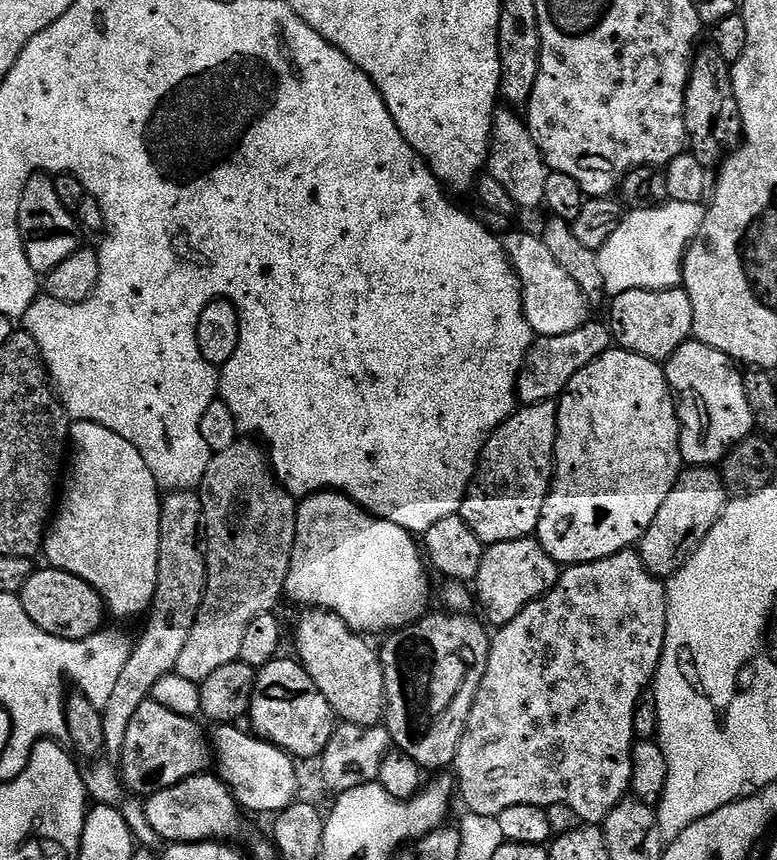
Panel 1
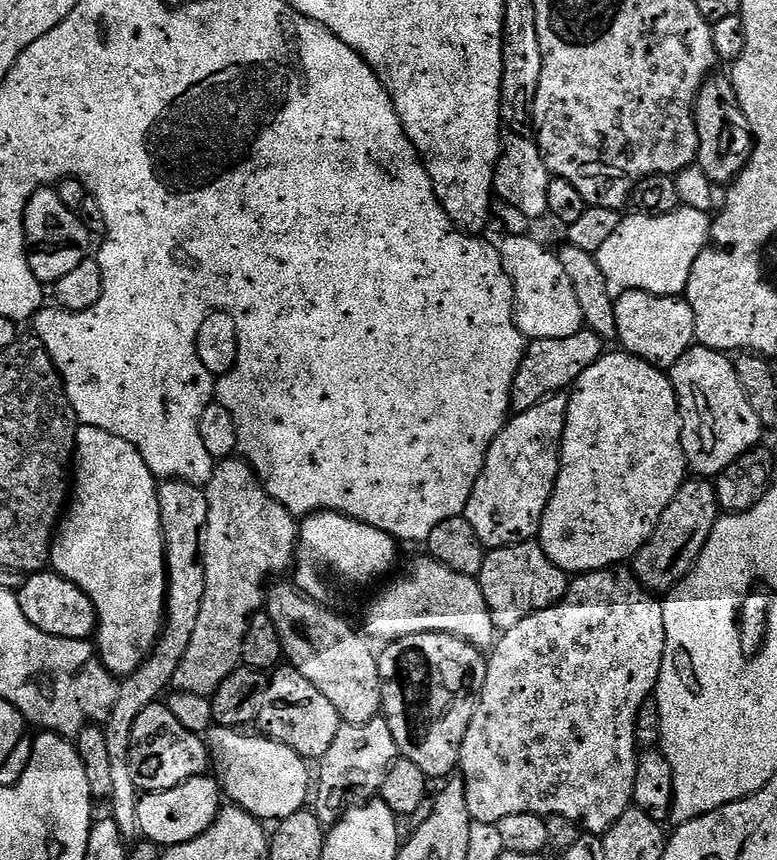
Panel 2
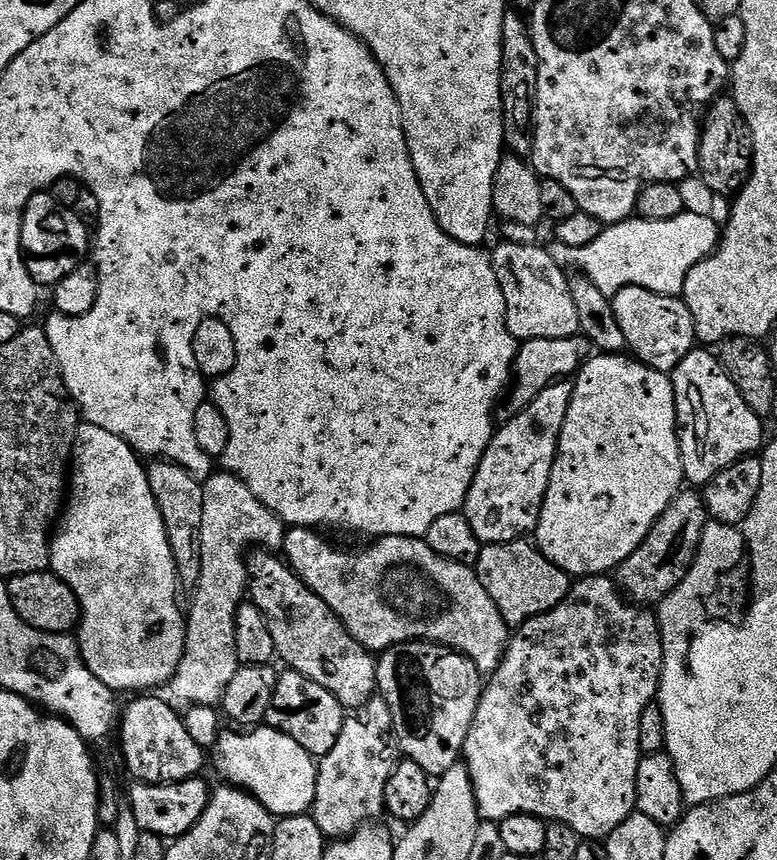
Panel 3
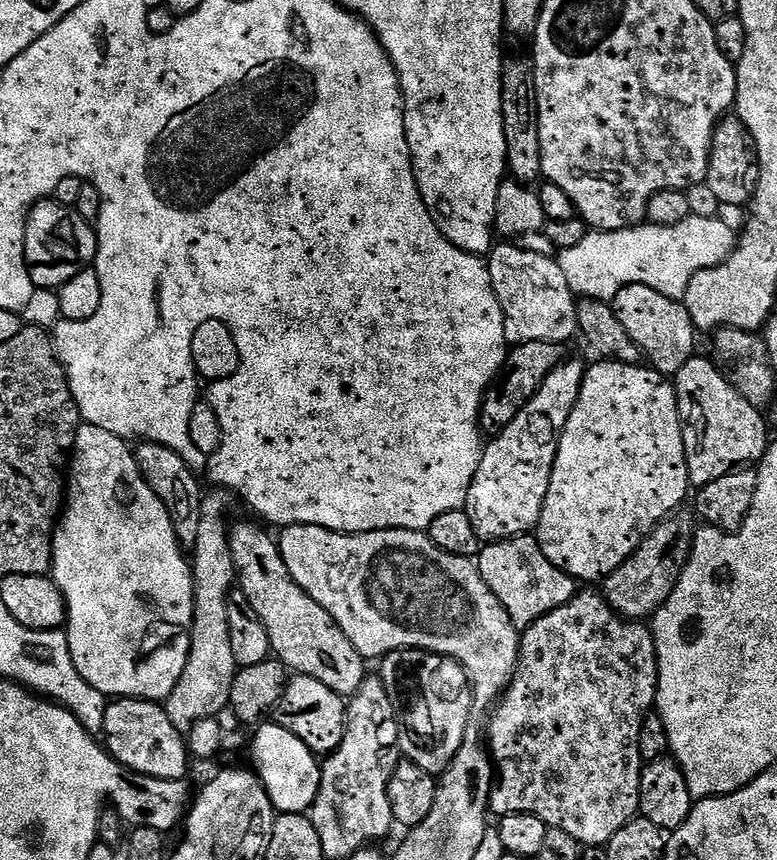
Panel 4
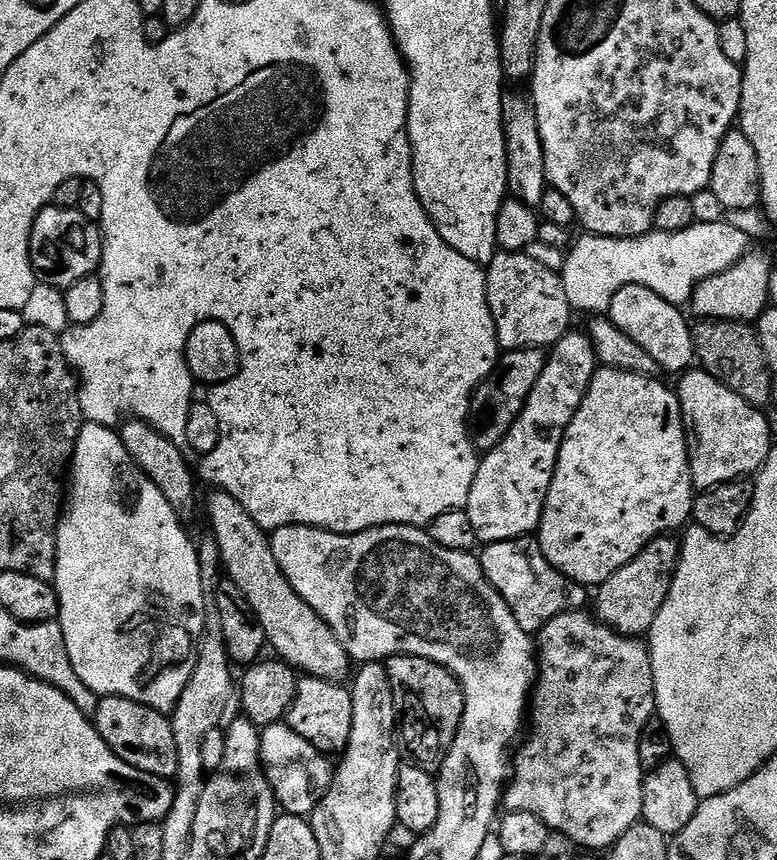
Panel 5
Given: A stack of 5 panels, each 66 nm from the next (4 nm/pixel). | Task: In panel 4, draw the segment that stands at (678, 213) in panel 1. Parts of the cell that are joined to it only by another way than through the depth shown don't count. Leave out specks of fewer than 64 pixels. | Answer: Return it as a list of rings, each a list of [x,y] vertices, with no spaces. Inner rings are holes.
[[[693,215],[686,218],[686,222],[678,222],[678,226],[654,226],[645,222],[617,232],[592,230],[582,238],[582,242],[578,242],[578,246],[559,249],[558,259],[562,274],[566,274],[566,282],[577,297],[611,302],[620,288],[641,284],[658,290],[658,294],[666,294],[666,298],[683,301],[686,286],[690,286],[690,278],[694,278],[694,274],[703,268],[721,264],[736,249],[737,239],[737,233],[728,229],[724,218],[698,218]]]

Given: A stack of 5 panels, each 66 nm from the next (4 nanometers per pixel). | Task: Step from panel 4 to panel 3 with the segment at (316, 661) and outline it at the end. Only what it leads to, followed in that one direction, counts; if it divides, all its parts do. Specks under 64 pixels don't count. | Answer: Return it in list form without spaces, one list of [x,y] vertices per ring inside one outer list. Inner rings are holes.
[[[256,550],[247,557],[247,562],[250,600],[258,606],[258,610],[262,610],[266,618],[266,626],[270,626],[277,657],[281,661],[284,659],[288,663],[285,665],[291,671],[310,678],[310,682],[318,682],[318,686],[326,686],[326,690],[330,690],[330,694],[338,698],[338,702],[345,710],[355,710],[370,702],[370,698],[378,692],[377,657],[349,634],[344,623],[334,614],[334,610],[330,610],[330,606],[326,606],[326,602],[322,602],[318,594],[310,591],[279,555],[268,550]]]

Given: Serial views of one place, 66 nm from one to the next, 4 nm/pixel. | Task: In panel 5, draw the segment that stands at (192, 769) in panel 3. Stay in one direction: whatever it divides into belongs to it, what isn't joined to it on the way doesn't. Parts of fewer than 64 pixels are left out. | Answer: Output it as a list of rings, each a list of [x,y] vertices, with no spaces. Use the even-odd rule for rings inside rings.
[[[105,696],[96,708],[94,723],[98,734],[122,762],[146,774],[175,777],[178,770],[178,746],[174,746],[172,721],[167,715],[150,706],[142,706],[130,698]]]

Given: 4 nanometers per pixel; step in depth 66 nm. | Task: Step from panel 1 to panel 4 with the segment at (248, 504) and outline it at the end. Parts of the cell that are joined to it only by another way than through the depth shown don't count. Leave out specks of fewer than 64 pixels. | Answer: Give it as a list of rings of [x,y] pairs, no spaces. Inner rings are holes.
[[[212,490],[209,491],[204,497],[202,502],[202,522],[198,526],[198,542],[194,549],[194,555],[191,557],[190,563],[192,565],[192,581],[196,589],[194,590],[194,618],[192,619],[192,641],[190,642],[190,658],[186,662],[186,670],[182,670],[182,678],[178,678],[178,686],[174,686],[174,690],[169,694],[167,700],[163,701],[166,714],[170,718],[170,722],[174,722],[174,726],[181,730],[191,730],[195,724],[202,722],[203,720],[211,720],[219,717],[220,711],[227,709],[230,705],[230,690],[232,689],[232,683],[237,674],[236,663],[234,662],[234,650],[230,647],[230,621],[226,619],[226,606],[228,605],[228,593],[233,591],[234,585],[237,583],[236,567],[234,566],[234,558],[230,554],[230,546],[228,545],[228,533],[230,531],[230,520],[227,520],[228,516],[228,499],[230,499],[229,493],[224,490]]]

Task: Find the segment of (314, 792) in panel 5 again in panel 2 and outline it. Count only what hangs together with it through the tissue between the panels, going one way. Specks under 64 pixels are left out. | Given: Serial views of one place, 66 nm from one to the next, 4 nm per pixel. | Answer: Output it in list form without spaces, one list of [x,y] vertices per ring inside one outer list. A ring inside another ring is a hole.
[[[216,724],[204,736],[212,772],[215,772],[223,792],[231,799],[229,801],[262,822],[279,822],[301,811],[308,796],[307,761],[284,743],[262,734],[246,735],[237,729]]]

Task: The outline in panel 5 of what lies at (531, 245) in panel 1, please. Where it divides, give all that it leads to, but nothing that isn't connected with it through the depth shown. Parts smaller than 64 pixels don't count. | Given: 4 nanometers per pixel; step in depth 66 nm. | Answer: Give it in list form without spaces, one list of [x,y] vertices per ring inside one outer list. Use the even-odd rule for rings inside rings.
[[[497,251],[486,266],[488,301],[501,349],[542,348],[557,344],[573,327],[574,310],[566,298],[560,273],[534,262],[527,251]]]

